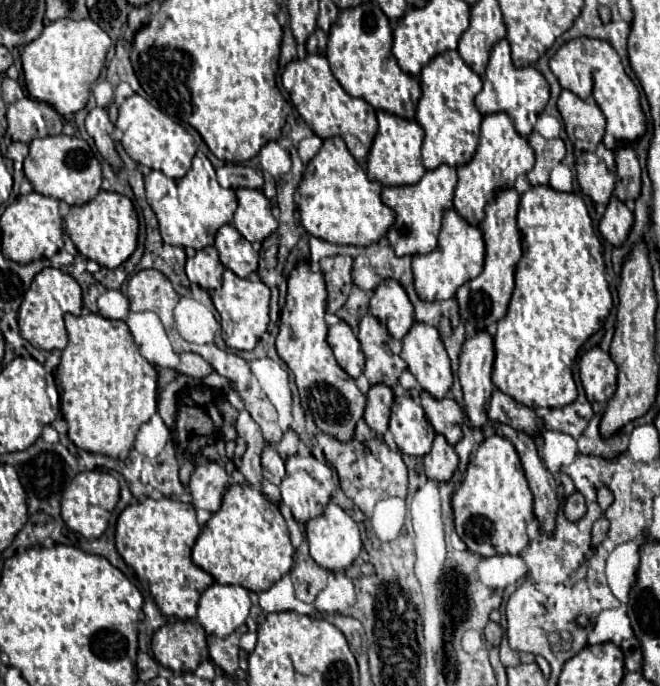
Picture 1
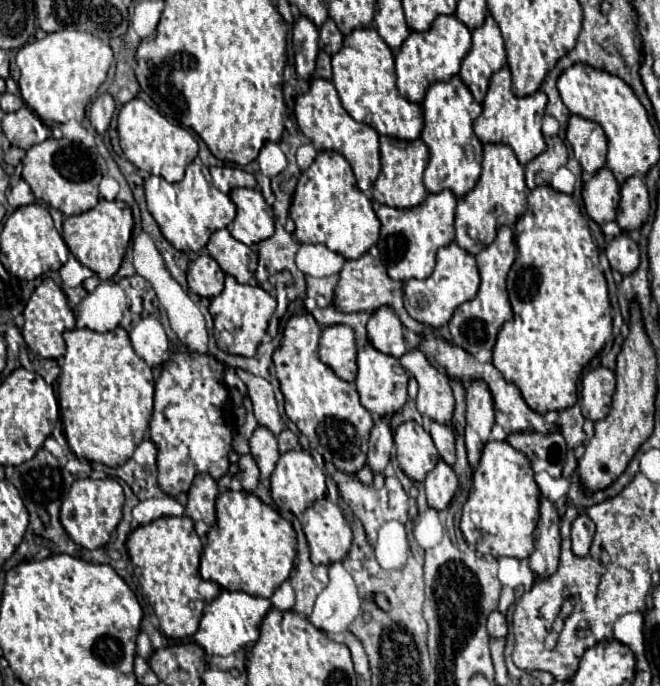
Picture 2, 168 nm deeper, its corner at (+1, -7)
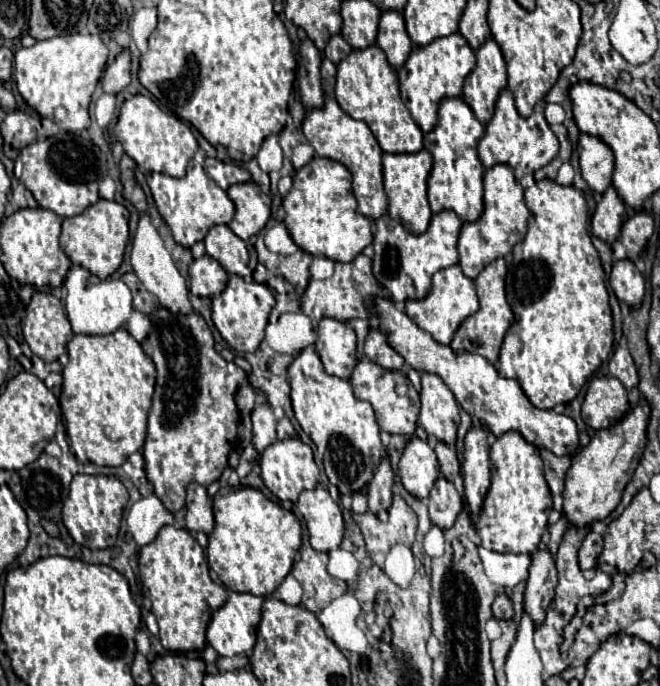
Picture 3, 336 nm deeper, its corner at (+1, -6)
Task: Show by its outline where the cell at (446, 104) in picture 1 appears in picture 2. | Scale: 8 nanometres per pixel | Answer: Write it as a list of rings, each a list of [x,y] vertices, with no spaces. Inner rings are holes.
[[[451,76],[447,82],[433,82],[425,92],[423,106],[423,130],[421,140],[429,148],[429,164],[425,168],[425,188],[437,192],[437,188],[453,188],[455,196],[467,194],[481,174],[481,150],[483,144],[473,132],[473,120],[481,114],[481,104],[473,98],[471,90],[459,76]]]

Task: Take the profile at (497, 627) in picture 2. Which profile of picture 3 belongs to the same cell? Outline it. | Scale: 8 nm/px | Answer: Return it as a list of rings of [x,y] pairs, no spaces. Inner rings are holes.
[[[505,593],[495,597],[495,601],[493,601],[493,615],[497,619],[511,619],[513,617],[513,601]]]

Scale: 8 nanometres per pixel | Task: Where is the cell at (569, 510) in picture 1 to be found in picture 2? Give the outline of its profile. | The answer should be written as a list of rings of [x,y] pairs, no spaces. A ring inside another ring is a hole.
[[[581,512],[571,524],[571,542],[573,542],[573,552],[577,556],[585,556],[589,552],[593,532],[595,532],[593,520],[585,512]]]

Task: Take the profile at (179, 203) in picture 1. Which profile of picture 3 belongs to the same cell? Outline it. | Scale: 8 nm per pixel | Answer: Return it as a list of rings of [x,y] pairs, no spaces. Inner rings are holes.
[[[199,149],[193,158],[202,158],[202,165],[199,161],[196,163],[191,161],[187,175],[181,179],[169,177],[163,173],[147,175],[147,183],[149,183],[151,195],[155,199],[159,213],[165,219],[165,223],[171,227],[173,239],[183,247],[191,247],[197,241],[203,241],[203,237],[207,235],[207,231],[213,225],[229,223],[235,215],[233,201],[227,197],[227,193],[221,187],[217,187],[217,183],[213,183],[213,179],[207,177],[207,173],[202,167],[206,160],[205,152]]]

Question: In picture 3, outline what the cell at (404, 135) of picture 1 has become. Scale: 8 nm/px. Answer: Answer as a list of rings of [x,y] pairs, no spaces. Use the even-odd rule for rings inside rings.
[[[427,149],[405,155],[383,153],[383,183],[389,199],[389,215],[397,219],[397,223],[401,223],[413,235],[425,233],[425,227],[429,227],[429,219],[433,217],[427,201],[427,179],[431,173],[431,165],[433,157]]]

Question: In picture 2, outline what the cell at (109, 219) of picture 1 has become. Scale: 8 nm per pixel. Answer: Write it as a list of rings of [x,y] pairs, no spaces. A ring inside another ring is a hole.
[[[99,200],[99,204],[95,208],[91,208],[89,212],[77,214],[77,216],[69,216],[63,222],[63,238],[65,244],[69,246],[71,254],[87,268],[91,268],[101,280],[109,280],[121,266],[125,250],[131,242],[131,232],[133,232],[133,216],[131,216],[131,208],[121,202],[121,200]]]

